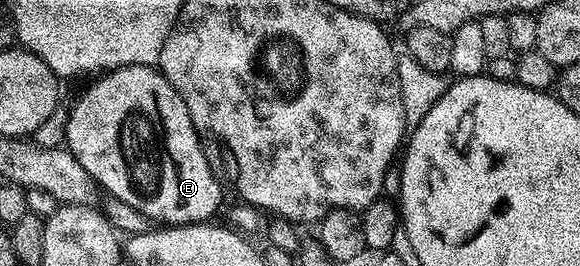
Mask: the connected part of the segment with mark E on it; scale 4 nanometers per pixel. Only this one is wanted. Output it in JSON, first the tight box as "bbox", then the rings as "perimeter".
{"bbox":[65,65,223,225],"perimeter":[[[131,65],[130,67],[115,67],[108,73],[102,74],[81,96],[77,99],[77,104],[69,111],[69,120],[65,126],[65,143],[67,150],[76,157],[79,165],[89,174],[90,179],[98,188],[106,187],[104,190],[110,195],[114,195],[119,201],[126,202],[131,208],[146,216],[150,221],[156,221],[161,225],[176,225],[190,223],[204,223],[212,220],[213,214],[217,211],[217,206],[221,203],[221,190],[223,184],[213,171],[209,168],[209,159],[205,156],[205,151],[201,148],[202,136],[197,130],[197,126],[191,121],[191,113],[187,113],[187,105],[179,93],[167,81],[167,77],[162,75],[156,66],[144,67],[143,65]]]}

